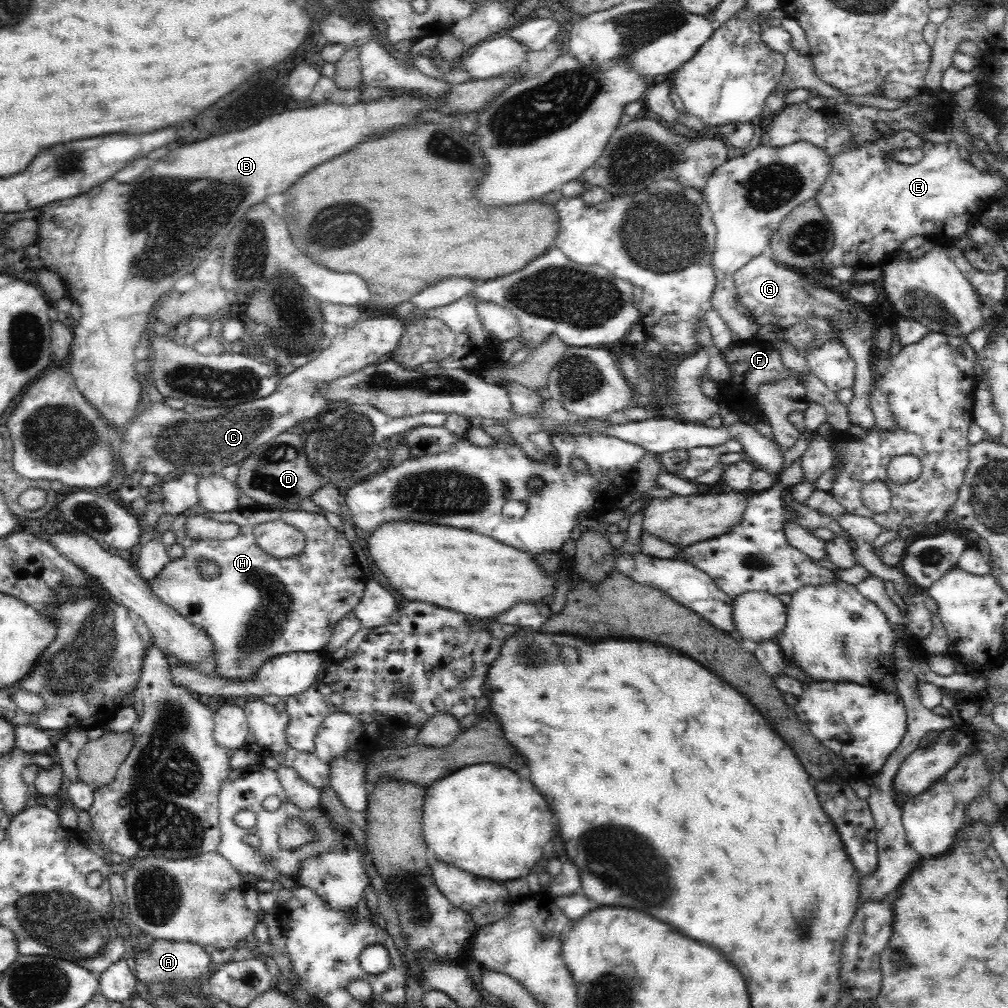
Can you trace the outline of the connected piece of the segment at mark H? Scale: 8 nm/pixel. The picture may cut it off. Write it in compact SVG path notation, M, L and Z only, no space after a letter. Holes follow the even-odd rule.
M196 504L182 514L176 515L171 527L175 536L175 543L183 546L185 556L169 561L158 574L149 582L149 586L166 604L174 607L178 613L190 619L201 630L214 639L214 655L218 663L217 676L220 680L234 679L246 682L256 672L261 662L268 658L284 653L324 653L332 636L335 634L339 622L353 612L360 604L365 590L365 574L348 537L348 532L338 532L325 517L314 512L304 510L278 511L257 508L239 508L232 512L208 513ZM200 514L212 518L217 522L232 522L238 525L239 532L230 538L222 540L222 546L208 552L210 546L198 548L198 554L206 554L210 559L191 560L190 540L184 535L184 522ZM267 523L285 523L300 531L304 537L304 548L300 554L290 558L273 558L262 550L256 542L254 530L259 525ZM204 560L214 560L220 566L220 574L210 580L202 580L197 576L198 564Z

